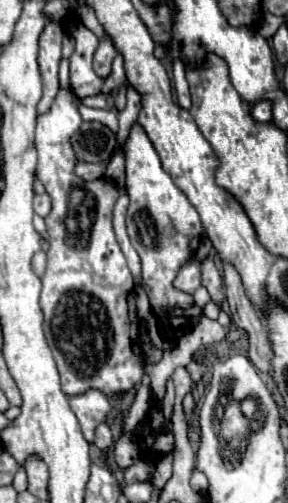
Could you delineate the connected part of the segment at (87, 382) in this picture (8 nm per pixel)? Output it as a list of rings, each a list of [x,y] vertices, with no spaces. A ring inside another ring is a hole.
[[[60,89],[50,111],[38,115],[36,123],[36,151],[38,151],[38,167],[36,177],[44,185],[46,193],[52,199],[52,211],[46,217],[48,229],[48,267],[42,277],[42,295],[40,307],[44,313],[44,335],[48,347],[58,365],[58,373],[62,379],[62,391],[68,397],[86,393],[88,389],[100,389],[106,397],[128,393],[140,383],[144,375],[144,357],[140,349],[140,319],[136,315],[136,307],[132,301],[134,295],[134,279],[122,255],[122,249],[112,231],[112,209],[118,199],[118,189],[104,177],[96,181],[82,181],[74,175],[76,153],[72,149],[72,133],[82,125],[82,117],[78,113],[80,99],[72,91]]]

